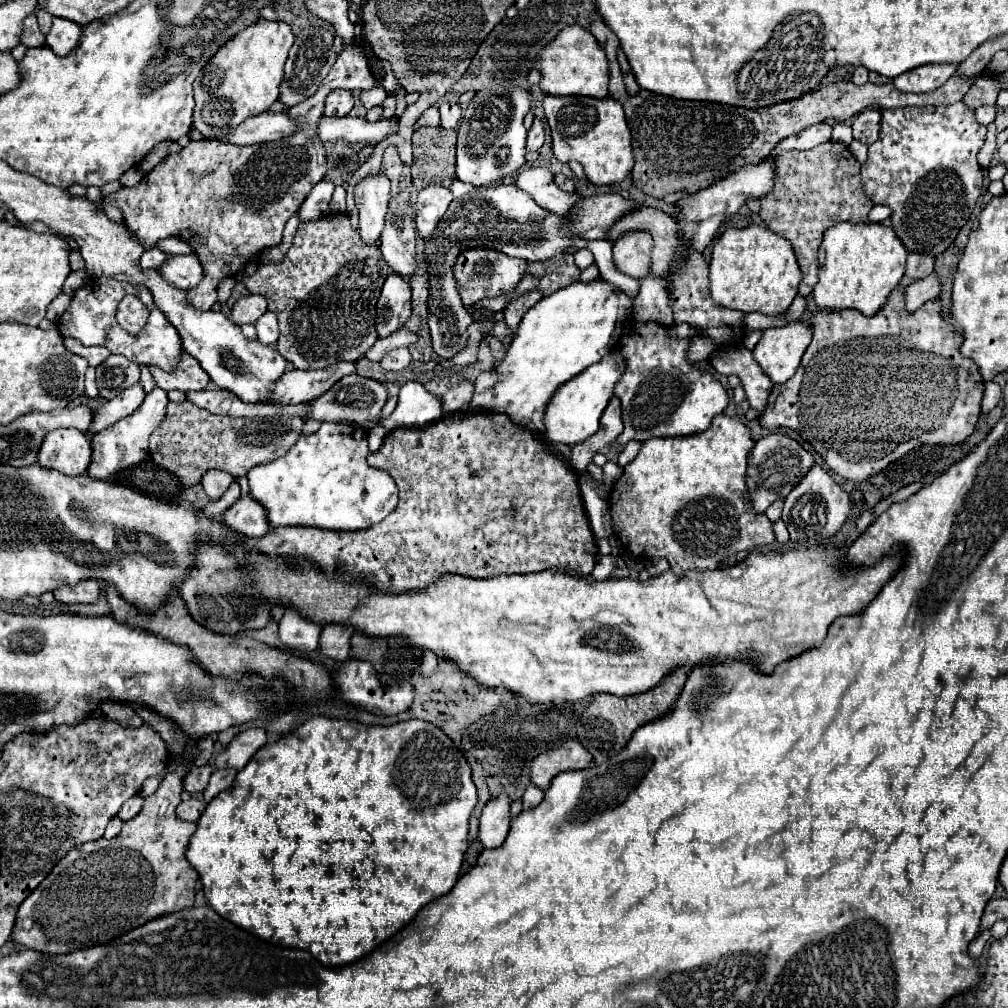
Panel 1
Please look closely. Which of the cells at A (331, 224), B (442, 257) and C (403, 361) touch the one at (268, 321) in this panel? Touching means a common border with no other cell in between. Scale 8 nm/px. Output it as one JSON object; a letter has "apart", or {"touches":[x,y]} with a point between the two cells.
{"A":{"touches":[277,324]},"B":"apart","C":"apart"}

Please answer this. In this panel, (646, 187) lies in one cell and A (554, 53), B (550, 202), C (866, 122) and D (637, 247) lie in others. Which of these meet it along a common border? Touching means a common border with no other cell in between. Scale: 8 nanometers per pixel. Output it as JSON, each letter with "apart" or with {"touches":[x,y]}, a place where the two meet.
{"A":{"touches":[605,54]},"B":"apart","C":{"touches":[863,110]},"D":"apart"}

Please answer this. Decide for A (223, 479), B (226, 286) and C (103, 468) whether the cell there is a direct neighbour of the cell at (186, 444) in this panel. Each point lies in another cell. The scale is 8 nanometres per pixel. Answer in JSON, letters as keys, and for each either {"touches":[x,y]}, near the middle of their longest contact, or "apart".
{"A":{"touches":[216,468]},"B":"apart","C":{"touches":[155,428]}}

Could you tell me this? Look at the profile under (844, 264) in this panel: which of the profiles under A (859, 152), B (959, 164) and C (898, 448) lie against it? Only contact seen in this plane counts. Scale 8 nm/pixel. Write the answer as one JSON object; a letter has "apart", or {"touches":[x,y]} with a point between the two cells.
{"A":"apart","B":{"touches":[900,240]},"C":{"touches":[862,312]}}

